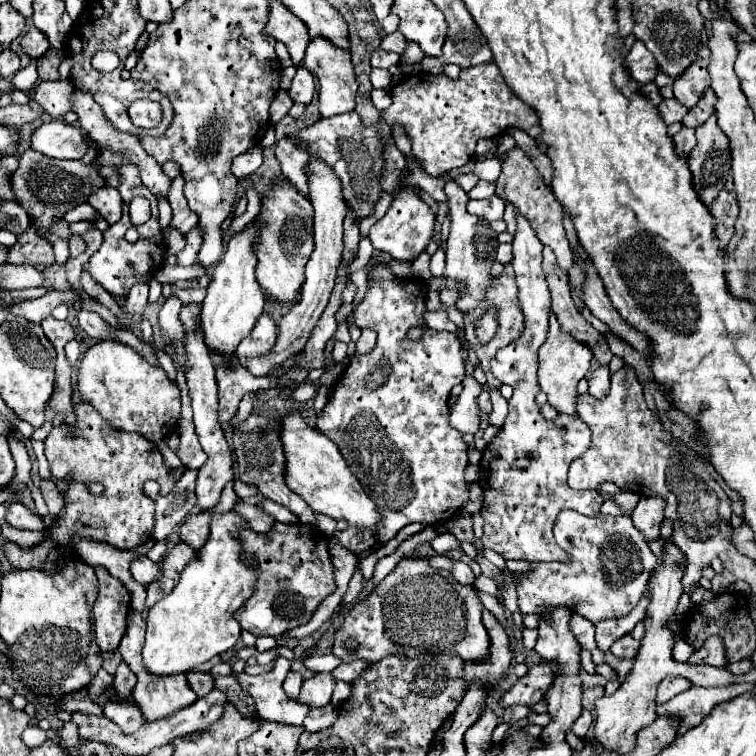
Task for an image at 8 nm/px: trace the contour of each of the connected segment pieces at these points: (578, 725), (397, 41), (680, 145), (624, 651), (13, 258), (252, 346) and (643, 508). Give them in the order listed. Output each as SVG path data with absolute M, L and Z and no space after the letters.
M584 710L584 712L582 712L582 716L580 716L580 718L574 722L574 726L572 726L572 732L574 732L576 736L584 738L584 736L588 734L590 726L592 726L592 714L590 714L588 710Z
M396 30L392 34L386 34L382 38L382 44L380 44L382 50L390 50L390 52L396 52L396 54L402 54L404 48L406 48L406 38Z
M682 128L674 138L674 148L676 148L676 154L680 154L680 158L688 158L690 150L694 148L696 144L696 136L694 136L694 130L692 128Z
M626 634L618 642L614 642L614 646L610 646L610 652L618 658L632 658L638 652L638 640L634 640L630 634Z
M28 228L26 234L18 236L18 242L8 252L10 264L54 264L54 250L52 246L34 232L34 228Z
M262 314L248 338L244 338L236 350L238 358L266 356L276 342L276 326L268 314Z
M654 496L640 498L638 506L632 512L632 522L646 536L646 540L660 538L660 524L664 522L662 498L654 498Z

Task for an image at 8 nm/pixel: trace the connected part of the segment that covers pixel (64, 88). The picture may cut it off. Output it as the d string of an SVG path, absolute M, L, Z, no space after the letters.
M68 80L56 82L38 82L32 90L32 98L54 118L60 120L66 112L70 112L70 94L72 84Z

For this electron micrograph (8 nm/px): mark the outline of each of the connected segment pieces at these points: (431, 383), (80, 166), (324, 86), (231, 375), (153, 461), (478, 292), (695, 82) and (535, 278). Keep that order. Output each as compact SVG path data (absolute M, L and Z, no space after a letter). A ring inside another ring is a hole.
M378 266L372 270L368 286L370 288L366 296L356 306L354 314L358 328L376 330L376 346L370 350L370 354L350 360L334 386L330 402L316 422L316 428L338 444L350 470L364 484L364 490L374 498L382 516L382 522L376 528L348 528L344 532L332 534L330 544L340 544L352 554L364 554L378 544L386 544L400 532L400 528L412 522L422 522L426 526L436 522L434 526L440 526L442 522L454 518L458 510L470 500L470 482L464 478L464 470L468 466L466 444L462 434L458 434L458 430L454 430L448 420L450 390L464 378L460 342L452 332L436 332L426 328L422 314L426 310L428 286L424 280L398 280L388 266ZM410 326L424 328L424 334L416 342L408 338Z
M26 150L20 156L20 168L12 174L12 186L18 200L24 206L24 210L34 216L36 226L40 230L48 230L62 216L62 212L70 210L72 206L78 206L82 200L88 200L94 188L104 186L104 180L98 176L96 164L90 166L84 160L78 160L78 162L66 160L62 162L62 170L58 174L48 174L52 172L52 168L54 168L54 160L34 150Z
M316 38L306 48L306 68L314 72L320 80L320 116L328 118L342 112L354 110L354 98L358 90L358 82L354 76L354 68L350 62L350 54L346 50L338 50L334 44L330 44L324 38Z
M210 352L210 356L216 366L216 378L218 378L218 422L227 422L234 417L244 394L256 390L268 390L278 378L278 376L252 376L240 364L234 370L230 368L226 370L218 354Z
M80 402L76 406L76 438L70 436L70 430L66 424L56 426L48 438L46 444L46 458L50 462L50 470L54 478L66 478L70 472L74 476L74 482L70 482L70 490L64 496L66 506L62 516L56 520L56 526L46 530L46 540L32 548L24 550L18 548L14 542L6 542L4 550L10 560L10 564L18 570L38 568L46 572L56 572L56 560L64 554L70 554L70 536L90 536L94 540L108 542L120 550L132 550L152 538L154 528L154 500L144 494L144 482L156 480L160 486L170 486L178 482L180 474L174 470L168 470L162 454L158 452L156 444L146 442L140 434L134 432L120 432L106 424L106 420L90 406L88 402ZM86 482L100 482L104 484L106 492L104 496L92 496L86 490Z
M448 180L444 186L444 192L448 194L448 208L452 212L452 224L450 224L450 236L446 242L446 268L444 268L444 278L446 278L446 288L458 292L456 308L462 314L470 314L480 306L480 302L486 298L486 290L490 288L492 282L492 264L494 264L494 254L498 250L498 234L490 228L490 222L472 216L466 212L466 202L468 196L462 188L458 188L456 182ZM458 282L466 282L464 290L458 290Z
M702 46L696 52L696 62L684 72L684 78L680 76L676 84L672 84L674 98L678 98L686 108L694 108L698 98L702 98L706 88L710 88L712 80L708 66L710 66L710 50Z
M518 214L518 230L514 236L514 272L516 272L516 284L518 284L518 298L522 312L526 316L526 328L520 340L512 342L510 346L498 350L496 358L492 360L492 374L502 382L514 388L512 398L508 400L510 412L506 416L504 426L500 432L492 438L492 442L486 446L482 460L480 460L480 478L478 484L484 490L484 506L482 506L482 518L484 518L484 534L482 534L482 546L498 552L504 560L528 560L528 562L570 562L568 554L556 544L552 526L560 510L576 510L584 516L598 516L600 506L604 498L596 490L572 490L566 484L568 466L572 460L584 454L586 448L590 448L590 428L578 418L578 416L558 416L552 422L546 422L540 414L540 406L536 404L536 394L540 392L536 370L538 370L538 348L542 346L548 330L548 310L550 310L550 290L542 272L542 244L536 238L534 230L526 222L526 218L520 218ZM556 422L564 422L564 430L556 426Z

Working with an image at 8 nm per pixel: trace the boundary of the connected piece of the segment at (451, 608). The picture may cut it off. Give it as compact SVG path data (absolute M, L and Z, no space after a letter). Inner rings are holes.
M402 558L398 566L360 602L356 602L350 612L346 614L342 626L334 634L332 652L342 662L364 660L364 662L378 662L388 654L402 654L402 656L418 656L422 652L430 654L458 654L462 660L482 660L488 654L490 638L486 628L482 626L482 602L478 600L478 592L472 586L458 584L450 572L438 572L430 568L428 558ZM354 638L358 642L356 652L348 652L344 648L344 640Z

